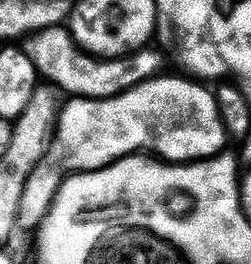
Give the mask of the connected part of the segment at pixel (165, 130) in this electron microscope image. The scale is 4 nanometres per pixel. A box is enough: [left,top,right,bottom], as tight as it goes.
[20,74,229,230]

